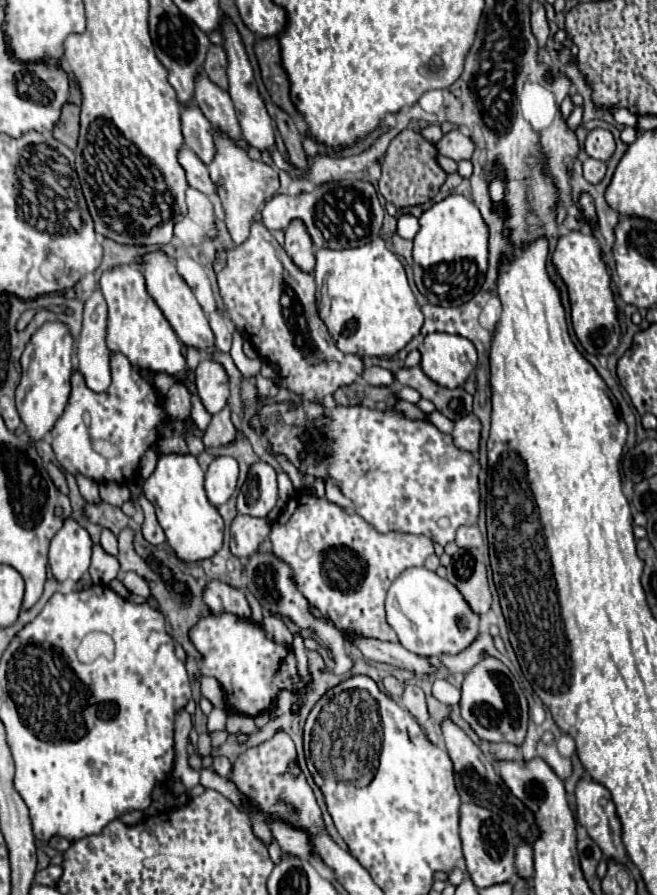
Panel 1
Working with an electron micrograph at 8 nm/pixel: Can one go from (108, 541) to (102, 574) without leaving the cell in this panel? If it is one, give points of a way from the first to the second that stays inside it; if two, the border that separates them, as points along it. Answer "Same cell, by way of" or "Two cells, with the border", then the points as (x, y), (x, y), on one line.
Two cells, with the border (98, 543), (109, 554), (116, 556)

